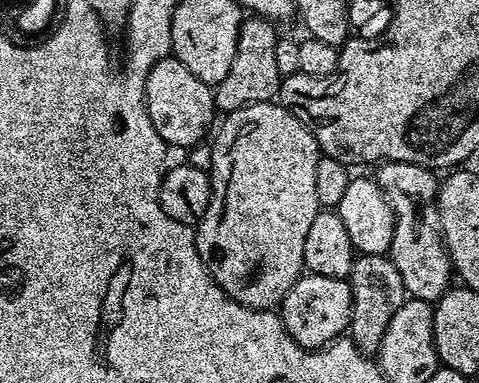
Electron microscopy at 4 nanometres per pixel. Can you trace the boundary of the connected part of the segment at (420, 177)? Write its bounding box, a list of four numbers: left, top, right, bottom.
[375,161,454,304]

